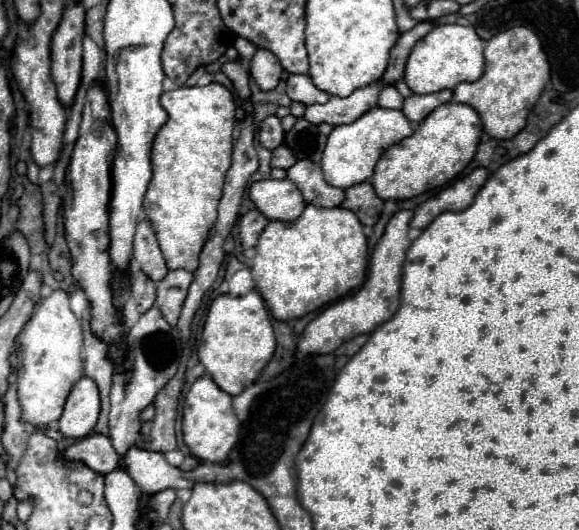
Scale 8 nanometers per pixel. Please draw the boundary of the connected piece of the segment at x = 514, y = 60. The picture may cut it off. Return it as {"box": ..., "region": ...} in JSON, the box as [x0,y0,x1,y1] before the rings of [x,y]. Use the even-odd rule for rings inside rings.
{"box":[454,27,550,139],"region":[[[512,27],[494,35],[484,49],[484,75],[474,83],[454,87],[454,101],[470,105],[482,119],[484,133],[492,139],[512,139],[526,125],[530,107],[540,99],[542,89],[550,81],[550,65],[542,51],[540,39],[526,27]]]}

